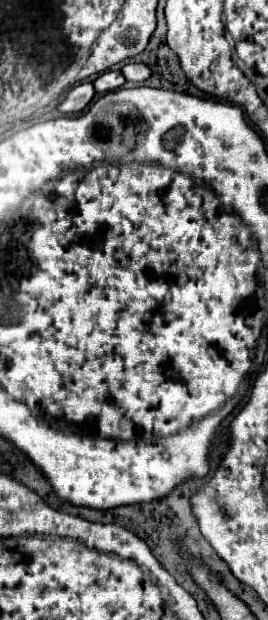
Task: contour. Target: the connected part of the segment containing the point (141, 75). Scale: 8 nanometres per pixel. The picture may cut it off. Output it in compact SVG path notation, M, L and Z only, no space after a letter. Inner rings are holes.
M126 64L122 68L122 74L126 76L126 80L130 82L144 82L150 78L150 68L146 64Z

